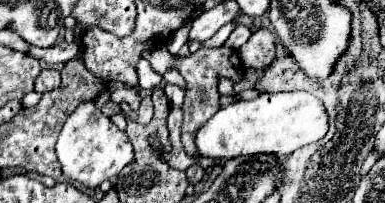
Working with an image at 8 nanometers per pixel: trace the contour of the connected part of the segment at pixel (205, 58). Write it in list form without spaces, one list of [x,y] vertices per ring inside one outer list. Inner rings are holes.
[[[158,46],[154,50],[148,50],[146,54],[142,52],[142,58],[148,60],[152,68],[164,75],[170,66],[176,66],[180,70],[180,74],[184,76],[186,80],[186,98],[184,98],[184,104],[182,104],[182,112],[184,112],[184,118],[182,118],[182,142],[184,142],[184,148],[188,154],[192,156],[198,156],[196,154],[196,144],[192,142],[192,138],[196,136],[196,130],[208,120],[212,118],[212,114],[216,114],[216,110],[220,108],[220,94],[218,94],[218,76],[226,76],[230,78],[232,82],[238,82],[242,80],[242,62],[240,62],[240,56],[236,50],[232,48],[226,48],[226,46],[220,46],[220,48],[200,48],[198,52],[186,56],[186,58],[174,58],[170,56],[166,46]]]

